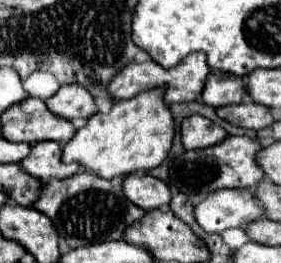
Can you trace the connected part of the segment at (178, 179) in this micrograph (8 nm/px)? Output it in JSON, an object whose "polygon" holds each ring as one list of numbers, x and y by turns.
{"polygon":[[228,136,224,142,202,148,202,150,186,150,182,156,170,160,170,186,182,190,190,196,200,196,206,192,214,192,220,188,254,188,262,178,262,166,258,164,258,152,262,146,258,140,248,136]]}

